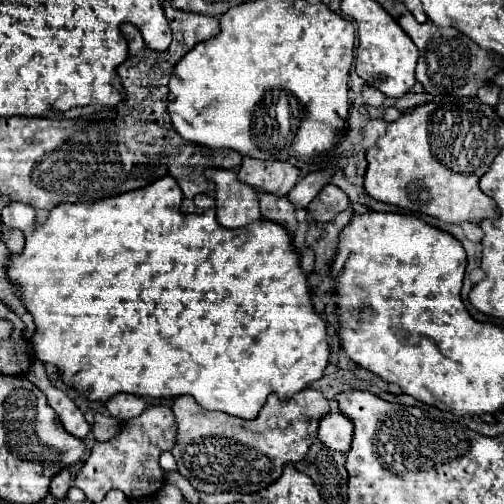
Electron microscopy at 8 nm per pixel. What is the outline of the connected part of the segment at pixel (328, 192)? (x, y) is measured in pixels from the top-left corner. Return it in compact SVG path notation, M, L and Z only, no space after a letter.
M328 184L320 190L320 194L308 204L308 212L316 222L330 222L340 212L350 206L348 196L334 184Z

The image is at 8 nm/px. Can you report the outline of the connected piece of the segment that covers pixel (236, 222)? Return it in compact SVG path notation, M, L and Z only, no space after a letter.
M206 170L216 184L216 218L224 228L242 228L260 220L260 206L256 192L238 182L234 170Z

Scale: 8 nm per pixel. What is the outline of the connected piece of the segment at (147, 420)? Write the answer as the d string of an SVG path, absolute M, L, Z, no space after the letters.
M152 406L144 410L138 418L126 422L118 436L108 442L96 442L90 458L74 478L74 486L86 492L90 502L104 500L108 490L118 488L126 494L130 502L154 496L164 486L164 470L158 464L162 452L172 450L176 442L176 420L168 406Z

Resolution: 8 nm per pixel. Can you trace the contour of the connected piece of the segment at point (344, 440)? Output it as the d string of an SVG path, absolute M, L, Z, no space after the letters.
M330 412L320 420L318 438L330 450L346 454L352 442L352 422L344 418L340 412Z

